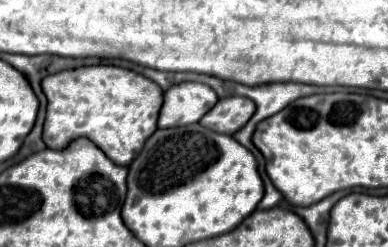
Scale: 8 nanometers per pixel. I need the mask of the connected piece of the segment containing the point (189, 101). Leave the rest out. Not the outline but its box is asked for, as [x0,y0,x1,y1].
[158,83,218,127]

